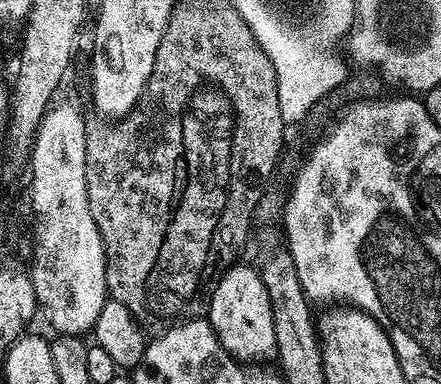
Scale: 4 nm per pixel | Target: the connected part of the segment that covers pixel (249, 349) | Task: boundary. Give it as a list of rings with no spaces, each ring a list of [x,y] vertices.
[[[242,262],[224,272],[211,289],[212,301],[209,304],[206,319],[216,332],[220,344],[235,359],[272,360],[276,355],[274,342],[274,314],[270,314],[270,294],[262,282],[259,271],[247,268]]]

